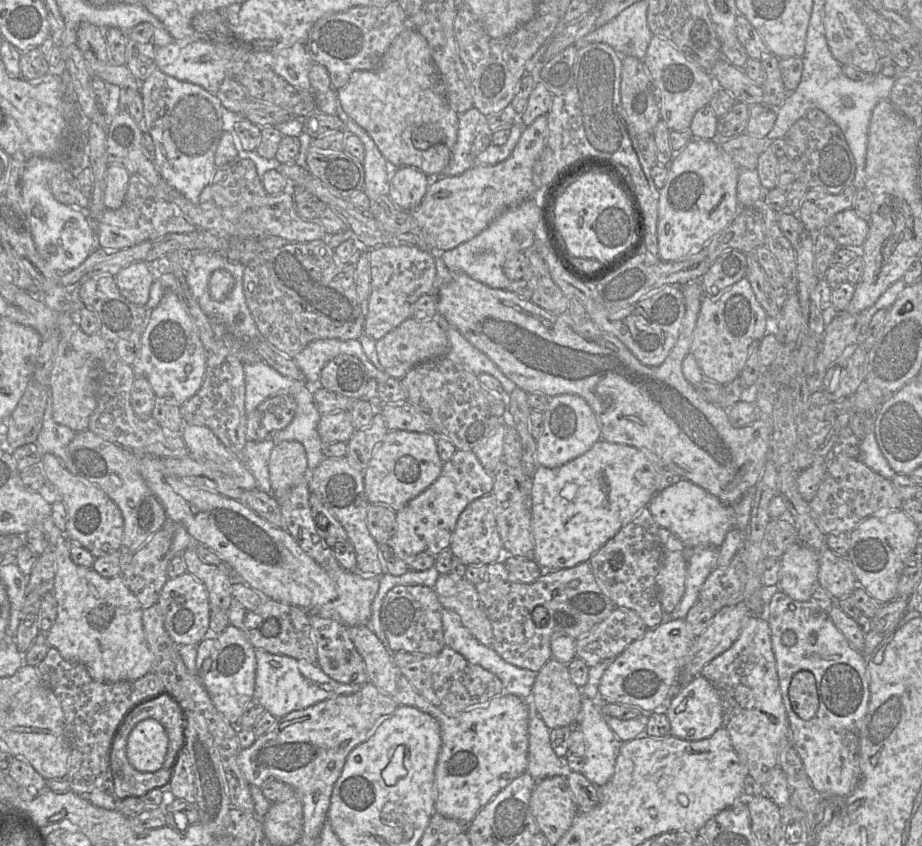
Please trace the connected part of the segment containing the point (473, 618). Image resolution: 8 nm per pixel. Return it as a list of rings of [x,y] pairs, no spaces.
[[[439,575],[434,591],[442,607],[460,616],[462,624],[484,646],[493,647],[491,620],[475,585],[465,577]]]

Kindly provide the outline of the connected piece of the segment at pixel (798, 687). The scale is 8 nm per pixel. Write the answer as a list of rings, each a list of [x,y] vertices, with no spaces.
[[[810,671],[796,673],[789,688],[789,699],[793,711],[802,720],[811,720],[818,711],[819,697],[816,679]]]

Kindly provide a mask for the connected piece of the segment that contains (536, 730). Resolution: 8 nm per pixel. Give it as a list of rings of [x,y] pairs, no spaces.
[[[530,705],[529,715],[529,772],[535,780],[552,776],[568,776],[572,771],[565,758],[559,757],[551,745],[551,729]]]

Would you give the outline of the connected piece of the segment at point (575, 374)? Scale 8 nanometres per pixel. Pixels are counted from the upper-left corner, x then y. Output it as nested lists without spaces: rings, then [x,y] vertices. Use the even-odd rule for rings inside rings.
[[[461,272],[453,273],[453,277],[449,282],[438,284],[432,293],[434,293],[437,298],[438,315],[442,316],[449,325],[454,326],[474,347],[488,356],[499,367],[504,375],[512,380],[517,387],[527,393],[542,393],[549,398],[560,394],[575,394],[582,397],[595,413],[598,426],[601,430],[602,440],[635,447],[641,450],[649,460],[656,463],[658,466],[671,470],[681,476],[682,479],[686,479],[700,486],[723,503],[733,505],[738,502],[747,491],[755,488],[764,469],[765,461],[770,449],[770,438],[773,430],[773,414],[771,421],[758,417],[748,426],[735,428],[729,422],[727,409],[705,399],[695,389],[695,387],[686,380],[682,371],[682,362],[690,353],[693,332],[703,298],[703,287],[700,280],[688,282],[681,286],[683,286],[681,290],[685,298],[685,315],[683,317],[678,339],[669,355],[660,366],[647,366],[642,364],[619,339],[600,329],[590,318],[581,321],[574,321],[568,312],[552,314],[509,290],[490,288]]]

